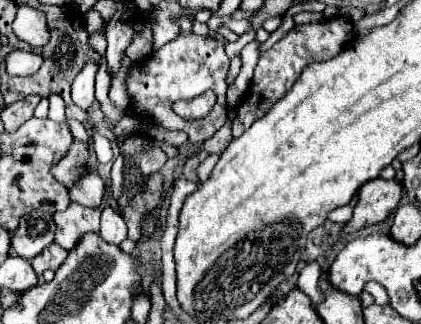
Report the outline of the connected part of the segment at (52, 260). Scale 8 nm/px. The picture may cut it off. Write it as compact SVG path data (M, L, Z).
M52 243L52 245L42 253L42 255L38 255L36 259L32 259L30 263L32 263L34 271L36 271L38 275L42 275L46 269L56 271L56 269L60 267L60 263L64 263L66 255L68 255L68 251L64 251L64 249L58 247L56 243Z

